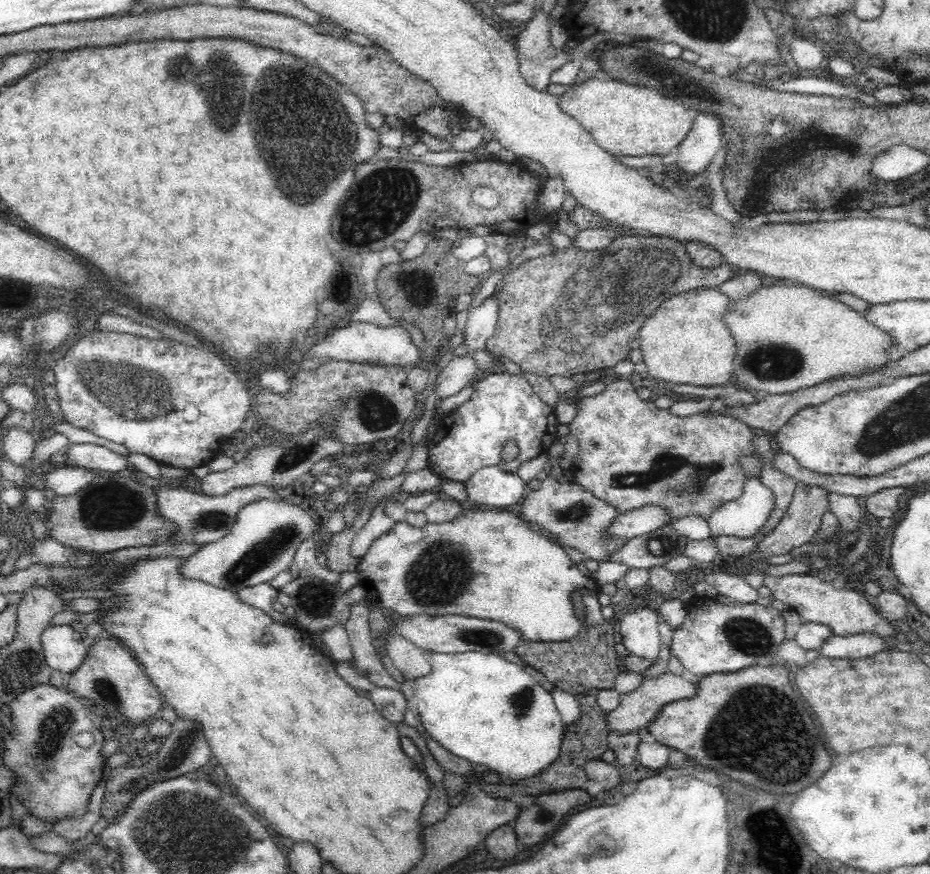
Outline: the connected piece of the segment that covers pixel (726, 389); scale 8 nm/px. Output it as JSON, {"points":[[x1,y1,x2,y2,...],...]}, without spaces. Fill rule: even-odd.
{"points":[[660,383,657,384,659,389,654,390,657,392,664,392,666,390,673,390,676,394,690,393,690,396,695,396,697,400,703,398,720,398,721,401,716,401,718,404,727,404,728,406,742,406,742,404,752,404,756,400,756,396,746,391,744,387,732,387,729,384,720,385,717,387,699,387,687,385,675,385,674,383]]}

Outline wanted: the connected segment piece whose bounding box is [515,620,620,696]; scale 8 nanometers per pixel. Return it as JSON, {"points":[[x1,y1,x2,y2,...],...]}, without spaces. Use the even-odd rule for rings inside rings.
{"points":[[606,620,600,625,585,626,576,637,563,642,539,643,523,639,515,650,526,666,538,670,556,688,577,696,590,688,604,690,615,687,616,676,620,674,620,656,613,640,615,631,615,622]]}

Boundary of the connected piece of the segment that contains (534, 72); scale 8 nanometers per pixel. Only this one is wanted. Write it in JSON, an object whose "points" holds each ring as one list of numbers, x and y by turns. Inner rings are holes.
{"points":[[536,6,532,18,527,22,526,28,517,39,518,46,515,49,518,55,517,59,520,63,520,72,526,79,527,84,538,91,546,91,546,87,550,84,550,74,552,74,553,70,559,69,566,62,579,57,581,54,588,53,596,47,601,48,603,42,613,40,617,45,627,45,628,43,639,39,633,36,626,36,625,34,602,32,582,40,577,43,574,48,571,48,568,51,562,49,557,50,551,45,550,40,550,31,554,26,554,22,555,21,550,17,550,14,546,14,539,6]]}

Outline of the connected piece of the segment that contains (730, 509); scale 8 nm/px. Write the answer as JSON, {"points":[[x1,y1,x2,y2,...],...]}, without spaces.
{"points":[[749,478,742,496,720,505,708,521,711,536,751,538,764,526,774,508,774,494,761,478]]}

